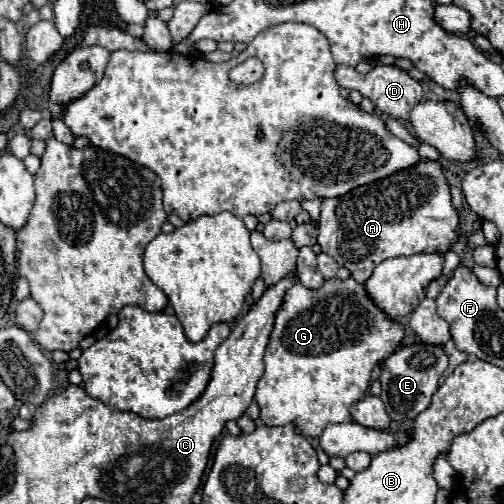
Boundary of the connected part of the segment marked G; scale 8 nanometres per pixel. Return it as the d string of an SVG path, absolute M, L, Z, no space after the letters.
M351 276L347 280L327 280L323 288L319 290L309 290L309 288L303 288L299 282L287 290L287 296L285 296L285 302L281 306L281 310L277 312L275 316L275 326L273 326L273 332L271 332L271 342L267 346L267 352L265 352L265 374L263 378L259 380L257 384L257 392L255 392L255 402L259 404L259 420L267 426L287 426L287 424L295 424L297 430L303 434L303 436L321 436L323 428L327 424L335 424L335 422L349 422L351 420L351 414L349 414L349 408L355 400L363 400L363 396L367 394L369 390L369 382L371 382L371 370L377 362L385 360L403 340L403 326L391 318L387 318L373 302L371 298L367 296L367 290L363 284L357 284L355 280L351 280Z

